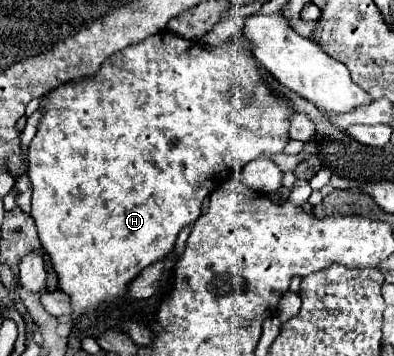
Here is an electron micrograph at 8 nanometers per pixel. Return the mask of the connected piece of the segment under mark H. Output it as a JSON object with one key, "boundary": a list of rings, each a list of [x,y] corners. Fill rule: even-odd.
{"boundary":[[[161,31],[157,35],[151,35],[149,39],[129,45],[123,51],[111,55],[105,59],[101,65],[99,73],[95,79],[85,81],[85,83],[75,83],[75,85],[61,85],[53,89],[45,97],[45,113],[41,117],[41,123],[37,127],[37,133],[33,141],[29,143],[29,181],[33,187],[33,197],[31,197],[31,217],[35,219],[39,241],[45,249],[45,253],[51,257],[53,269],[57,273],[59,281],[59,291],[71,297],[73,311],[93,311],[99,305],[113,303],[121,297],[127,297],[129,283],[149,265],[159,259],[163,259],[175,245],[175,239],[179,231],[187,225],[193,223],[201,215],[201,201],[219,187],[221,181],[229,179],[229,173],[235,173],[237,169],[241,171],[249,161],[257,159],[259,155],[271,157],[283,151],[283,147],[289,143],[287,127],[289,127],[289,101],[283,97],[275,97],[273,91],[265,85],[261,71],[257,69],[257,61],[251,55],[251,45],[247,39],[239,37],[239,47],[233,43],[225,43],[223,47],[217,47],[213,51],[207,51],[199,41],[187,41],[179,35],[173,35],[169,31]],[[237,83],[245,93],[251,95],[251,101],[245,109],[235,109],[229,103],[229,89],[231,85]]]}

